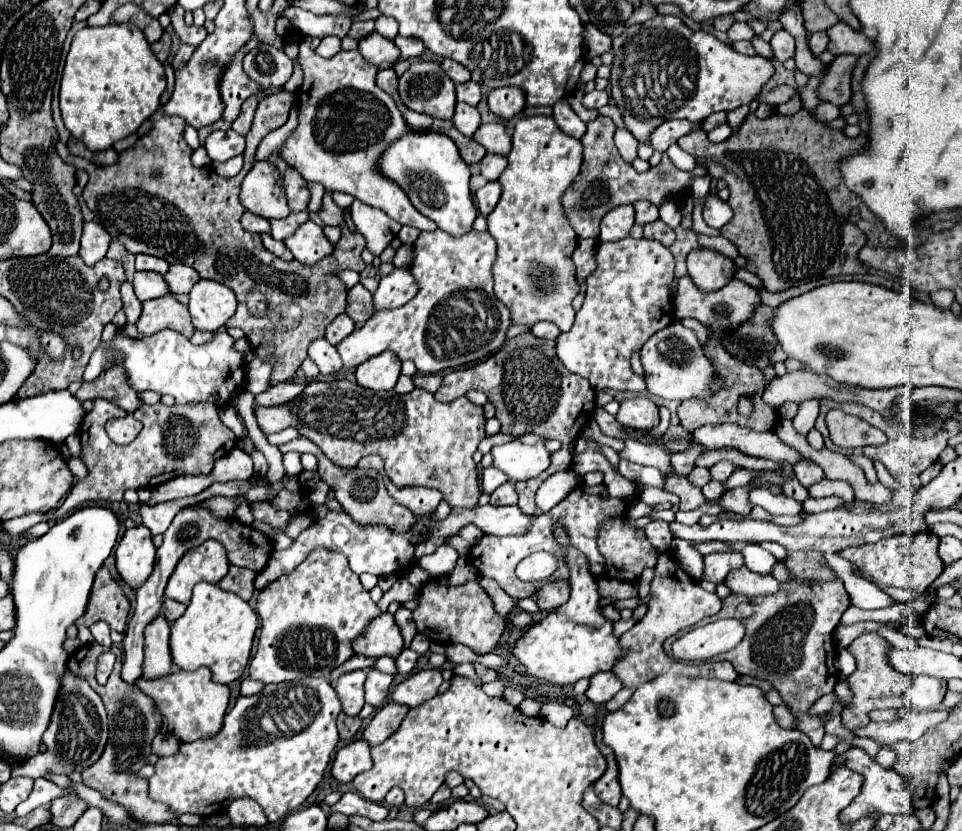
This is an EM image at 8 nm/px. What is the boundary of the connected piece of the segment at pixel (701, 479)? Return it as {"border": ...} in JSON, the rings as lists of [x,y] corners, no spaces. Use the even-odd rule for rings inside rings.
{"border":[[[695,467],[694,470],[687,476],[688,480],[695,486],[702,488],[710,482],[711,476],[707,468]]]}

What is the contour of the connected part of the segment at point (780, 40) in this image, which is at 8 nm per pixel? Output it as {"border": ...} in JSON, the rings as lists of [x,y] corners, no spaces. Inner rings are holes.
{"border":[[[778,30],[772,40],[770,40],[770,48],[774,52],[774,58],[784,62],[786,58],[794,56],[794,40],[786,30]]]}

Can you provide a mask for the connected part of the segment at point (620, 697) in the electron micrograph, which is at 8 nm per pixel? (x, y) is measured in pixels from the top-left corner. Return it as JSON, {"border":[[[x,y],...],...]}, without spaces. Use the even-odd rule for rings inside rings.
{"border":[[[656,550],[656,558],[658,558],[658,564],[656,564],[656,568],[654,568],[654,580],[652,580],[652,584],[650,584],[650,594],[652,594],[652,598],[648,600],[648,612],[644,614],[644,618],[642,618],[640,622],[636,622],[636,624],[634,624],[626,634],[622,634],[622,638],[620,638],[620,646],[622,646],[622,650],[624,650],[624,656],[614,664],[612,674],[616,674],[616,678],[624,684],[624,688],[622,688],[614,698],[610,698],[610,700],[606,702],[606,708],[608,708],[610,712],[622,708],[622,706],[630,700],[630,696],[634,694],[634,690],[638,688],[638,684],[648,682],[648,680],[654,680],[654,678],[658,678],[658,676],[662,676],[662,674],[684,676],[684,672],[688,672],[688,676],[698,676],[698,674],[701,674],[703,677],[718,678],[718,680],[736,680],[736,678],[738,678],[738,674],[736,674],[734,670],[731,670],[731,663],[728,661],[703,663],[699,666],[700,672],[698,672],[696,666],[692,666],[692,668],[690,668],[690,666],[684,666],[682,662],[676,662],[676,660],[672,660],[672,658],[668,658],[668,656],[664,654],[662,642],[664,642],[668,636],[676,634],[676,630],[680,630],[680,628],[686,628],[686,626],[692,626],[692,624],[700,622],[700,620],[706,618],[706,616],[718,614],[720,608],[722,608],[722,600],[720,600],[716,594],[706,592],[694,578],[690,578],[690,576],[676,564],[676,560],[674,560],[674,556],[672,556],[670,552],[658,552],[658,550]]]}

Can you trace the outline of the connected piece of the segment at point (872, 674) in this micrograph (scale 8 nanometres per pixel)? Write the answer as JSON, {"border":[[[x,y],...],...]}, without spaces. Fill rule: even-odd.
{"border":[[[862,634],[860,638],[856,638],[848,650],[852,652],[852,656],[858,662],[858,668],[852,676],[848,676],[850,688],[854,692],[854,700],[852,700],[852,708],[842,710],[842,726],[848,730],[858,730],[868,726],[870,719],[868,712],[870,710],[884,710],[884,708],[902,708],[904,706],[904,694],[908,692],[908,684],[910,678],[906,674],[900,674],[898,670],[892,668],[892,664],[888,662],[888,650],[890,650],[890,642],[884,640],[878,634]]]}

